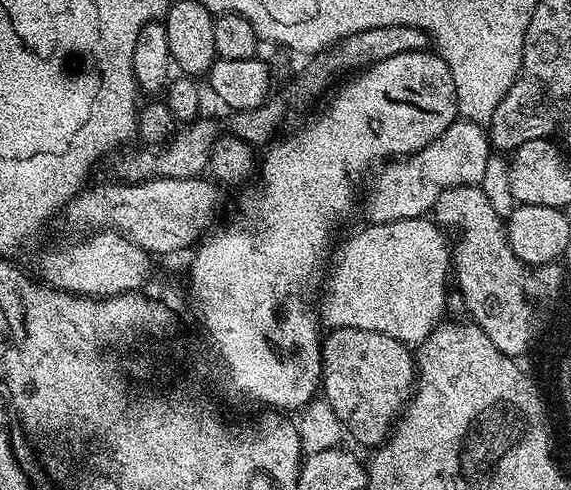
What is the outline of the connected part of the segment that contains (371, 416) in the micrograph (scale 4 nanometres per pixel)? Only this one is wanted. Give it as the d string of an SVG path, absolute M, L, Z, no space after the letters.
M339 327L330 330L324 336L321 345L321 386L324 402L335 409L335 417L339 417L342 428L357 443L368 449L381 446L393 430L405 404L409 402L417 381L417 364L415 355L406 344L395 337L387 337L387 333L375 333L367 329L351 329Z

